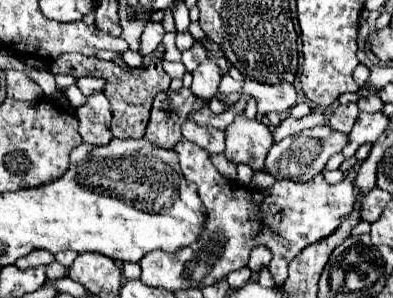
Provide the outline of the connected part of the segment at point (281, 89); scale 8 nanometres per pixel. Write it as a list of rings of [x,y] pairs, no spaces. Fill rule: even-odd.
[[[224,75],[220,81],[218,93],[247,93],[257,99],[259,113],[267,115],[271,111],[283,113],[289,111],[297,103],[297,91],[291,83],[275,83],[265,85],[255,79],[247,79],[245,82],[238,82],[229,75]]]

